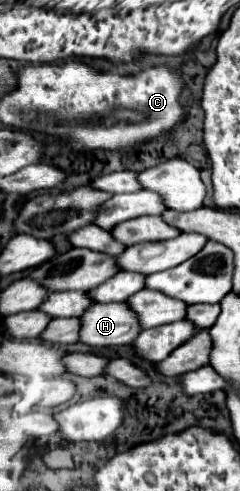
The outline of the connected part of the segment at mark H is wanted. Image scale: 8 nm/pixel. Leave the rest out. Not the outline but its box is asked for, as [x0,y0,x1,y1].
[80,303,138,347]

